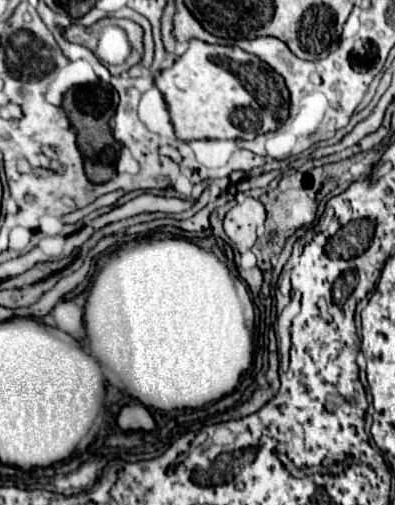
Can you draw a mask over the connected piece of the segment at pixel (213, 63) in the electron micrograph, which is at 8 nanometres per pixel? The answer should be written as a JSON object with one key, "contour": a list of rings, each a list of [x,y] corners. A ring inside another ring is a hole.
{"contour":[[[190,40],[188,50],[156,76],[172,126],[180,140],[254,140],[258,134],[276,130],[288,118],[290,96],[284,78],[256,56],[238,46],[206,44]]]}

